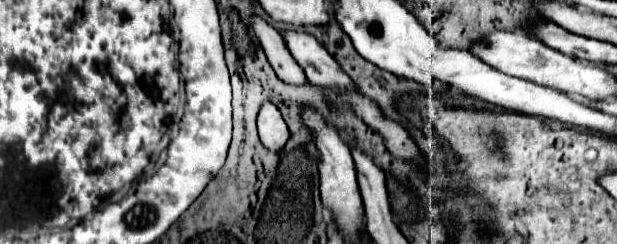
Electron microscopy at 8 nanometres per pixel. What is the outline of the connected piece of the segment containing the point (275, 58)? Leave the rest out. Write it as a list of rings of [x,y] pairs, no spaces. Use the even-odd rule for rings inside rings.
[[[251,17],[251,25],[253,25],[259,45],[263,47],[277,77],[291,85],[307,85],[309,81],[307,81],[305,73],[299,67],[299,63],[293,59],[293,55],[289,53],[281,33],[277,29],[273,29],[271,25],[267,25],[261,17]]]

